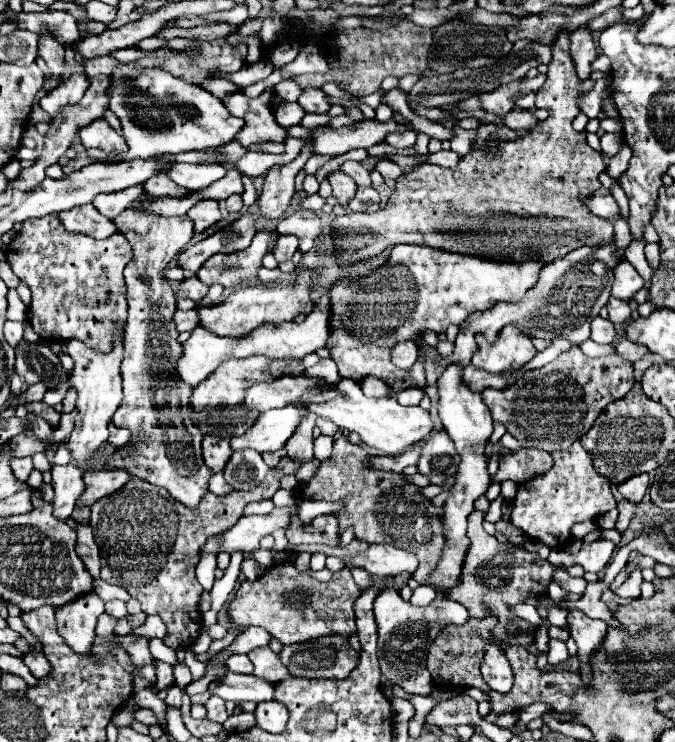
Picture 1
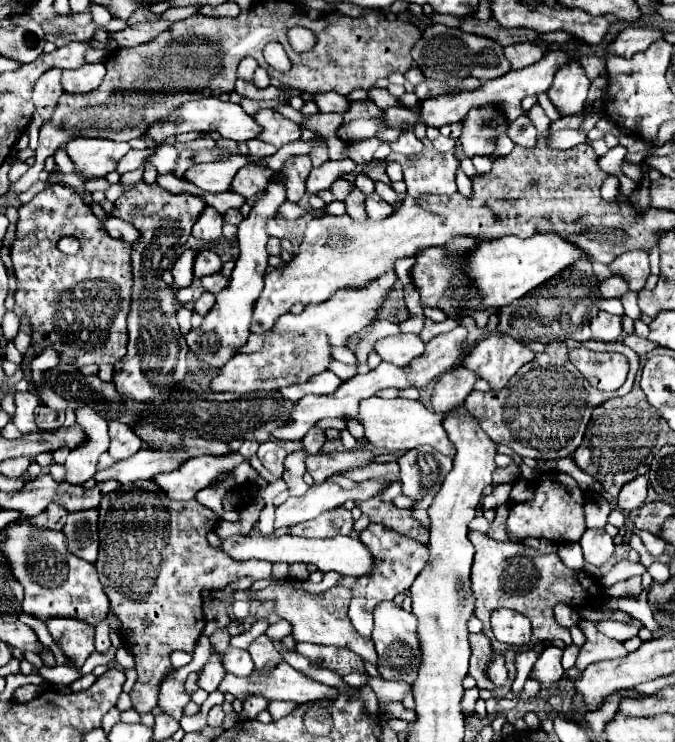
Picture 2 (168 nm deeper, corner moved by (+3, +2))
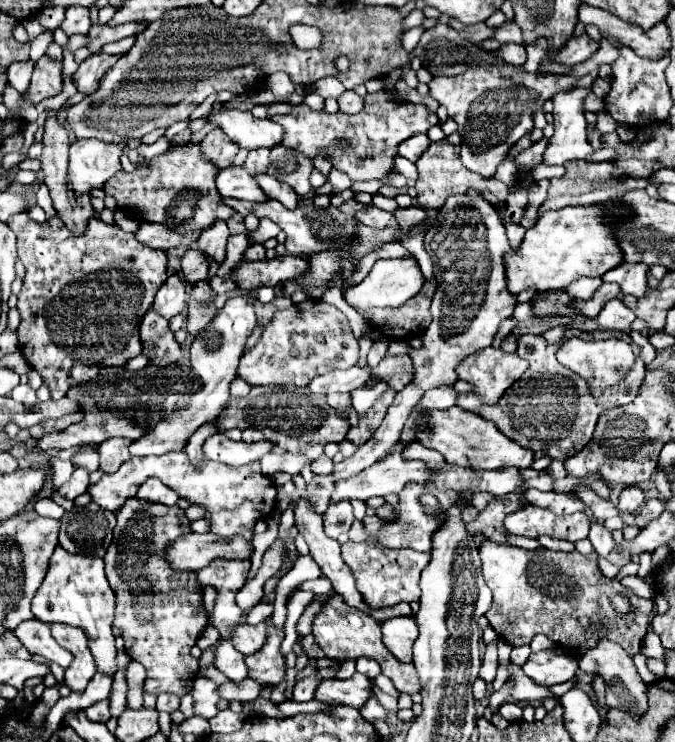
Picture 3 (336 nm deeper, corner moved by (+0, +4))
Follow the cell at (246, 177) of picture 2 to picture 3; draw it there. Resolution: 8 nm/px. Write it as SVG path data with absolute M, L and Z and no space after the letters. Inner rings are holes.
M259 174L259 176L255 176L255 180L259 180L259 184L263 186L263 192L267 192L269 198L279 200L285 208L297 208L299 206L299 196L295 196L295 192L289 184L283 184L269 174Z

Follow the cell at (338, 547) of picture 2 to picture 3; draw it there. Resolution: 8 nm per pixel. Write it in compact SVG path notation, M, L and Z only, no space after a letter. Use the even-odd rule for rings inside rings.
M191 532L187 536L179 536L167 546L167 560L173 570L201 570L215 558L245 560L251 558L251 554L253 544L245 542L241 536L225 542L215 542L213 532Z

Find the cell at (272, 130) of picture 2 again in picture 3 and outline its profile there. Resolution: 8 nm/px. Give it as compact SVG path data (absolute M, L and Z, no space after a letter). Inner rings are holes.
M375 92L365 96L365 106L359 114L327 114L313 112L305 104L299 104L299 116L271 116L283 126L285 134L281 144L287 148L297 148L309 158L315 154L329 156L331 164L345 172L351 180L379 180L393 168L393 156L397 156L397 146L411 138L413 134L427 132L437 124L437 116L421 104L397 104L389 100L385 92Z

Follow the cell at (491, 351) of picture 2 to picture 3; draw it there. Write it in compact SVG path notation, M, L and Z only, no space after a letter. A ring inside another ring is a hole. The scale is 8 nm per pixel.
M483 348L467 356L459 368L457 376L475 386L485 400L485 404L497 404L501 394L523 376L527 370L527 360L517 352L505 352L503 348Z

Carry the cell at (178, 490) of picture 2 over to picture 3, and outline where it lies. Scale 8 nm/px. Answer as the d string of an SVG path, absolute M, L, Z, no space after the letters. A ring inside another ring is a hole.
M145 480L141 486L139 486L139 492L137 492L137 498L139 500L145 500L145 502L161 502L161 504L167 504L167 506L175 506L179 496L175 496L175 492L171 492L171 488L167 488L167 484L163 486L161 480Z

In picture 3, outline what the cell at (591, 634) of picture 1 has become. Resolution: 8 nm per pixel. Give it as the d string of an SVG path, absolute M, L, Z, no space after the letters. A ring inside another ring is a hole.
M601 638L595 648L589 648L579 658L579 666L587 674L601 674L605 678L605 682L607 682L607 706L609 708L621 708L625 712L633 712L635 718L647 710L647 696L645 696L647 686L641 680L641 676L637 674L637 668L633 664L631 656L619 644L615 644L607 638Z

